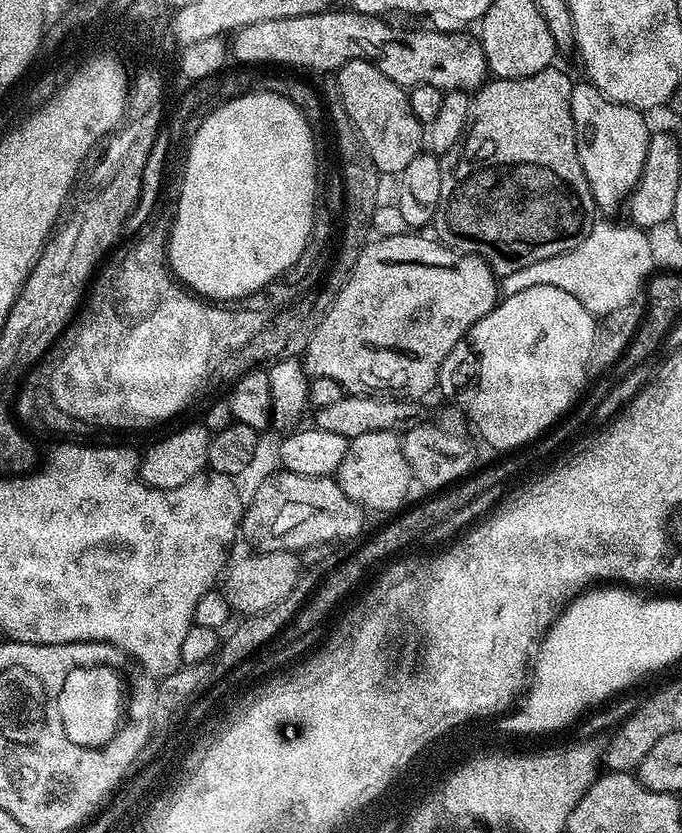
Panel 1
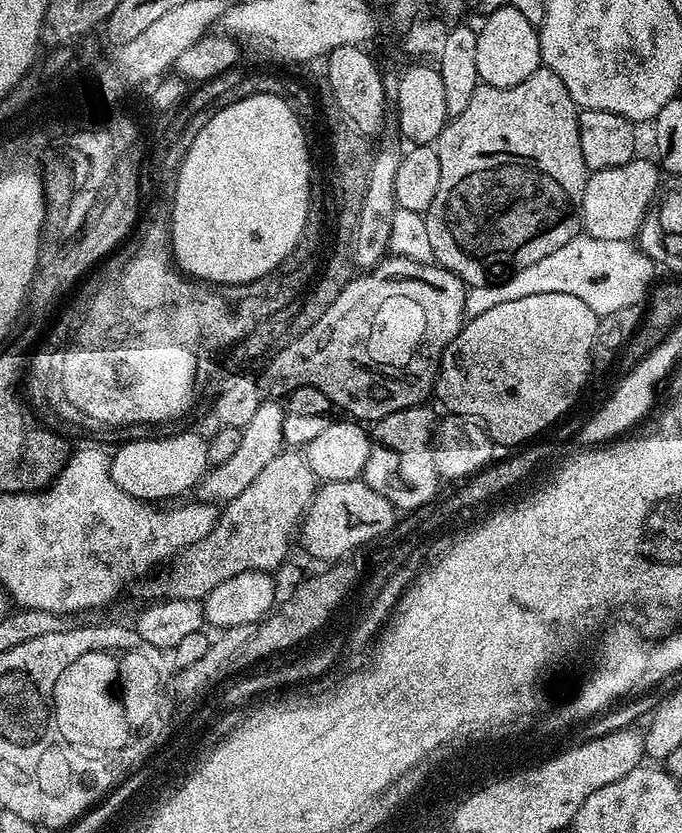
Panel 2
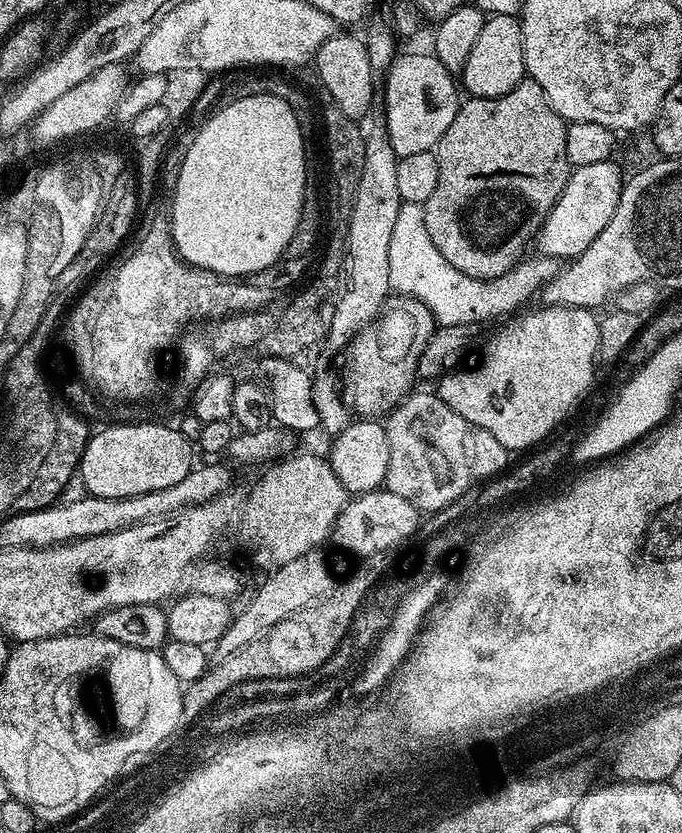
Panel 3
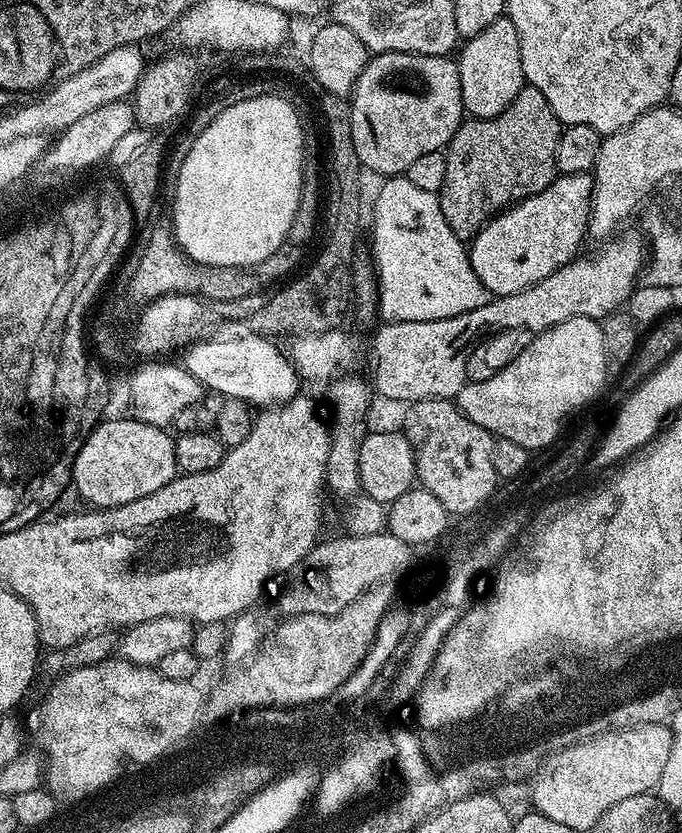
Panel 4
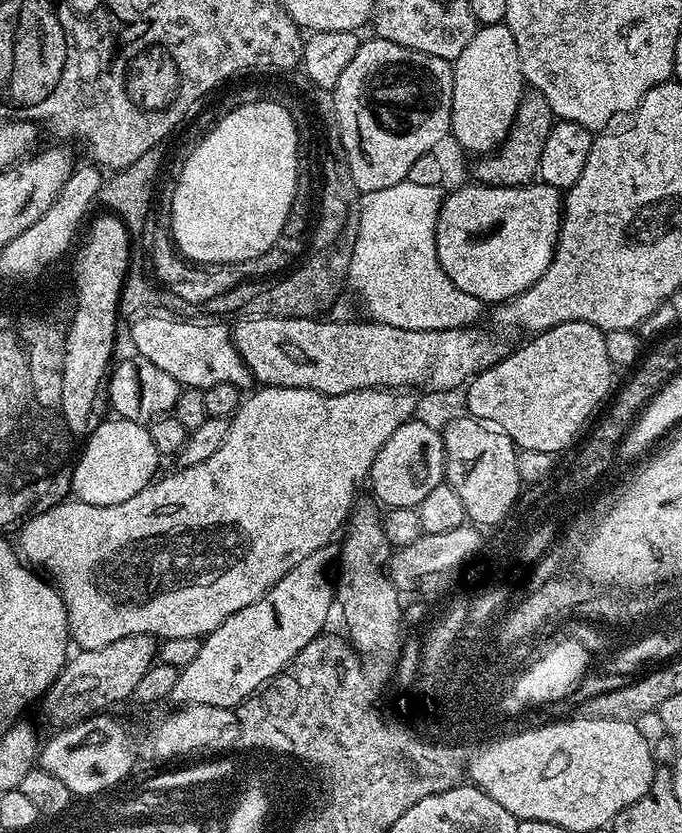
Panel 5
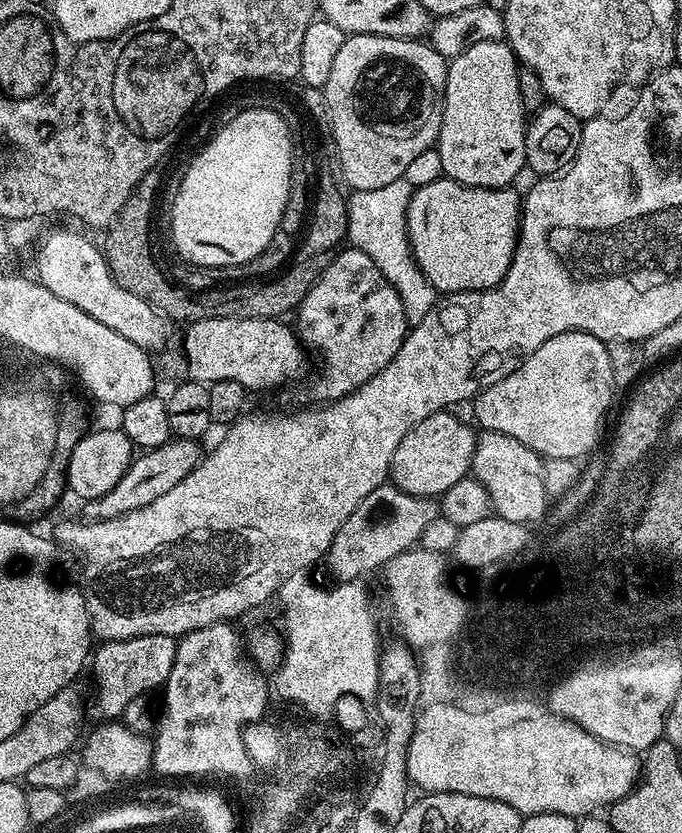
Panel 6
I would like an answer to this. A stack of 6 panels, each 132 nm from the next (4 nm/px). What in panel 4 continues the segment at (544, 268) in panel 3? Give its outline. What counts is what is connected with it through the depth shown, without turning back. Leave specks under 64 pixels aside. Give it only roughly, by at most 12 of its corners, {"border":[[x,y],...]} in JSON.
{"border":[[437,193],[372,204],[378,316],[434,322],[490,294]]}

